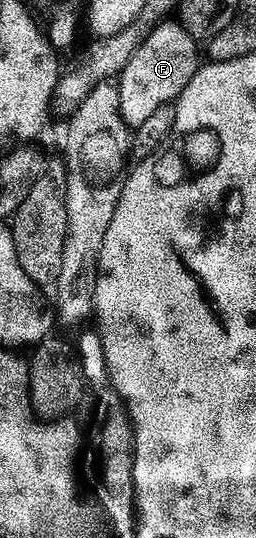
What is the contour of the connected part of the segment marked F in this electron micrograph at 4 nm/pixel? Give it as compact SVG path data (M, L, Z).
M167 19L162 21L136 47L132 59L123 67L116 78L118 98L120 99L120 115L127 125L133 127L144 123L144 119L152 116L156 107L168 105L178 100L178 96L188 87L188 79L198 70L199 42L184 31L184 27L177 20Z

